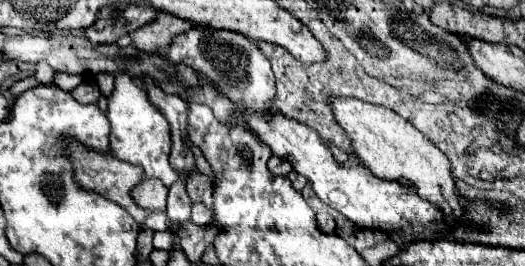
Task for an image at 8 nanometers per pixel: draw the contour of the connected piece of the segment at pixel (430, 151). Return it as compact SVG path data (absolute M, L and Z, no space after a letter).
M332 96L330 108L336 116L336 122L350 138L352 150L356 152L358 160L378 178L384 180L400 180L402 176L416 186L418 194L432 204L438 204L446 214L460 216L460 202L458 190L452 178L452 166L448 158L428 140L424 138L410 122L402 116L392 112L390 108L368 104L356 98L342 98Z

